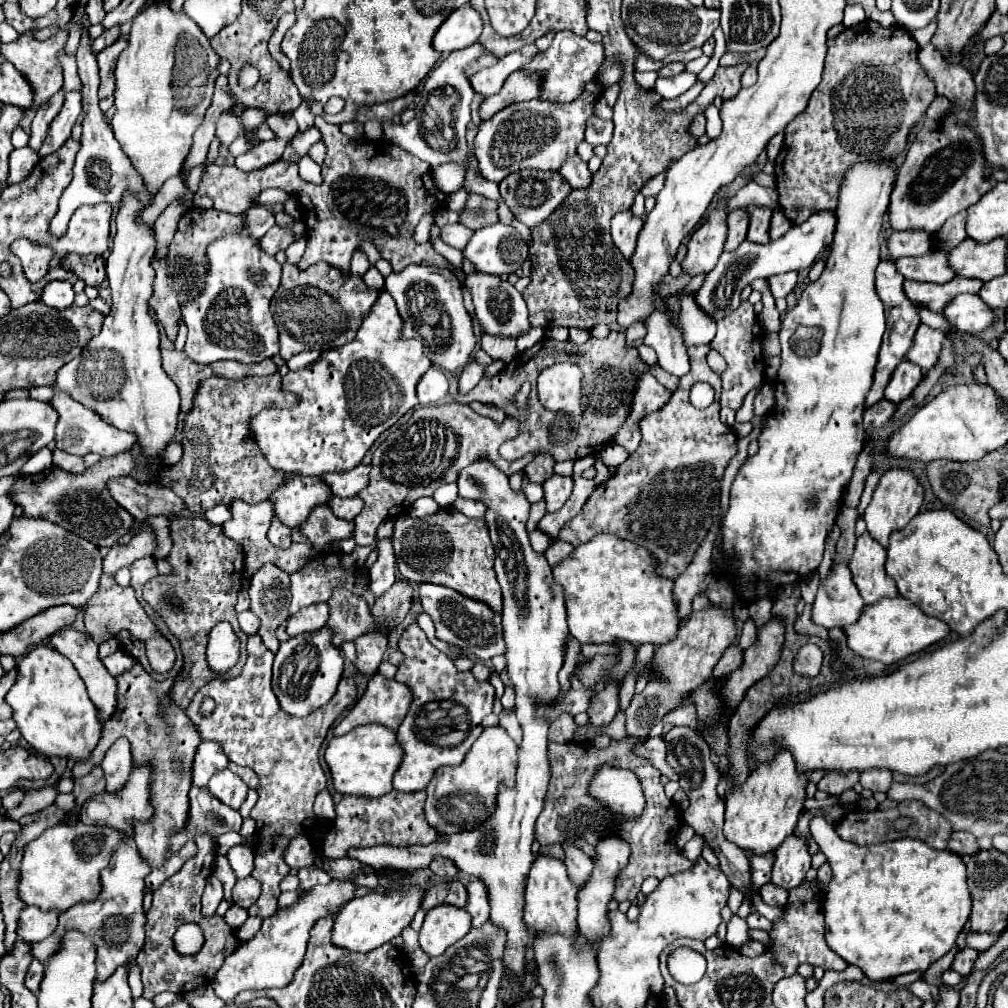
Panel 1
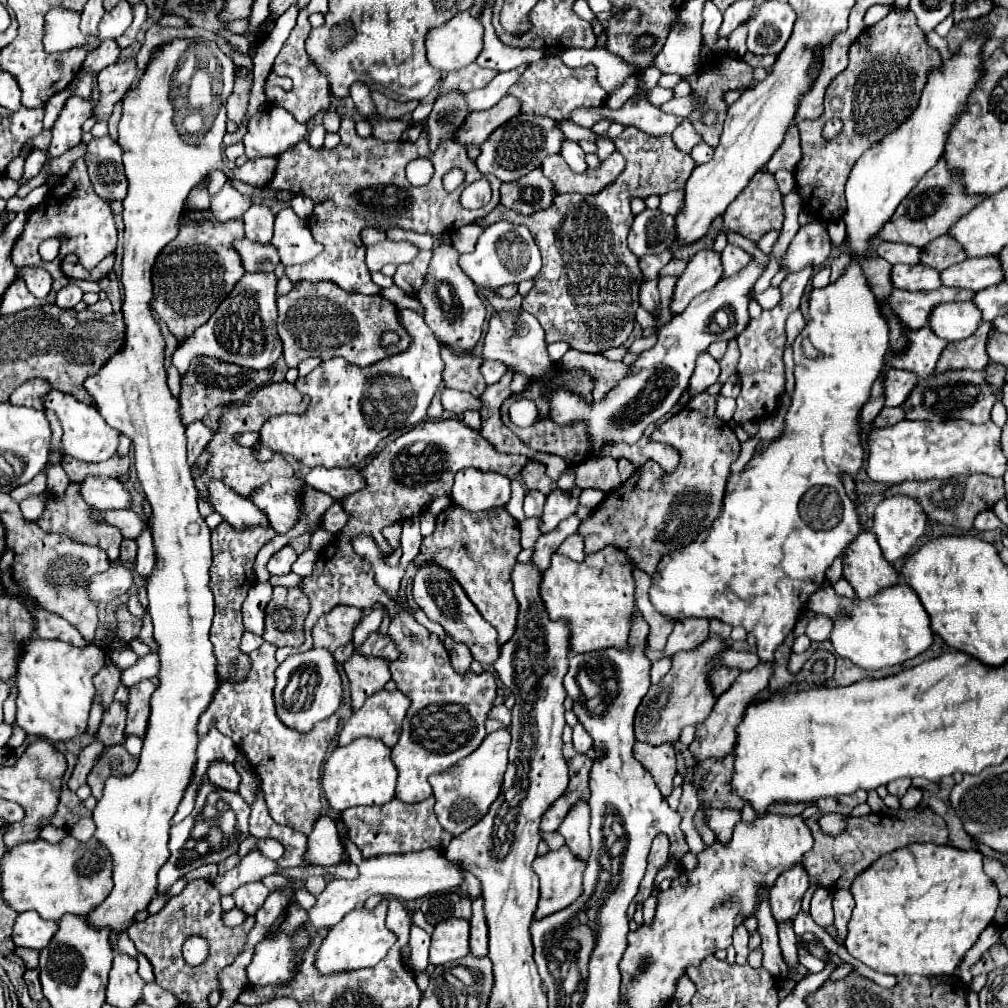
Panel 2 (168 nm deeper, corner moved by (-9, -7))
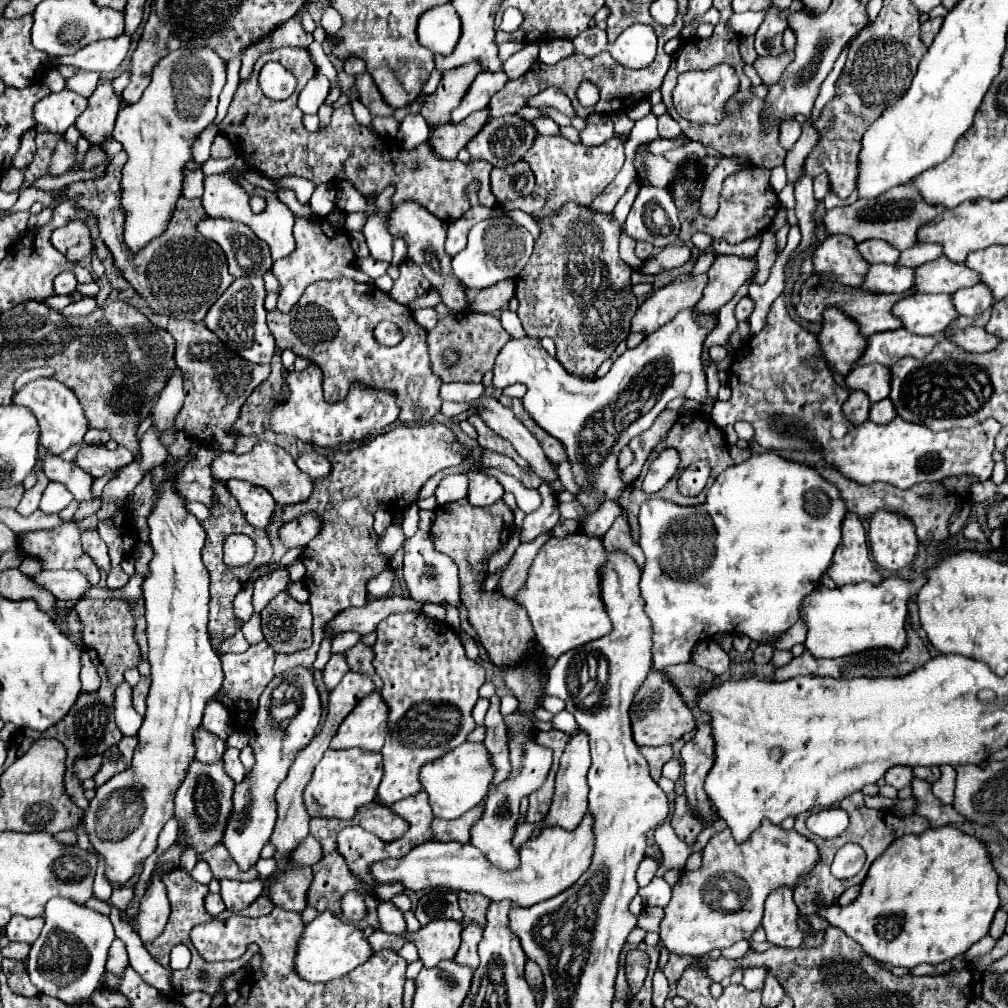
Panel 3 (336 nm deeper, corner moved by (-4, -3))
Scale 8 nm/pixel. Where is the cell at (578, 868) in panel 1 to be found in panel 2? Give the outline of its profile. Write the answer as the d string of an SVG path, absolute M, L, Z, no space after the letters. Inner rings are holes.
M586 801L576 803L558 827L558 833L566 839L570 851L574 851L574 855L578 855L584 861L590 855L588 827L590 827L590 807Z

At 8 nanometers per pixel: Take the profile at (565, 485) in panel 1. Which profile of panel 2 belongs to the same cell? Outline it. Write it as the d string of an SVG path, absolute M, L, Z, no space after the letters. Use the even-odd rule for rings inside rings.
M554 489L544 505L544 513L540 517L540 533L548 533L552 529L556 529L556 525L562 519L568 519L570 515L574 515L578 507L578 499L572 497L568 491L562 489Z

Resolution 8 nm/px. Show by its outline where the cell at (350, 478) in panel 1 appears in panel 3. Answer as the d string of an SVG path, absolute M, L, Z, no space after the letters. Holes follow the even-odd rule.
M309 451L309 453L301 455L297 459L297 467L303 473L307 473L311 479L325 479L325 477L329 477L329 471L331 471L331 463L329 463L327 455L317 453L317 451Z

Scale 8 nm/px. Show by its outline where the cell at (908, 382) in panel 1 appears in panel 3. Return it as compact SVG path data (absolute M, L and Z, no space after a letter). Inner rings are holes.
M859 365L847 375L845 383L849 389L865 391L871 403L889 397L889 369L885 365Z

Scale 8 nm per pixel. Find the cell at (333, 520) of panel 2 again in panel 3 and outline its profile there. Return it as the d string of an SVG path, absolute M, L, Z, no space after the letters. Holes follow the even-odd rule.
M313 511L289 521L283 525L283 529L279 531L283 543L287 547L305 547L321 529L321 517L313 515Z

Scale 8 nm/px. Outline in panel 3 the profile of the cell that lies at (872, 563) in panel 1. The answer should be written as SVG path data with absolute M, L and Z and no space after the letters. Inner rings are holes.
M847 513L843 521L843 541L835 549L829 577L835 581L837 587L863 581L871 581L877 585L883 579L869 557L865 527L853 513Z

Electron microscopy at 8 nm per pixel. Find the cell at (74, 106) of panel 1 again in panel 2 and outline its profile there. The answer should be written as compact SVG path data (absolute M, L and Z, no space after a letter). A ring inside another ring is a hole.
M72 95L64 103L58 119L52 125L52 143L48 149L50 157L58 157L80 143L82 137L80 127L90 115L92 115L92 103L82 97Z

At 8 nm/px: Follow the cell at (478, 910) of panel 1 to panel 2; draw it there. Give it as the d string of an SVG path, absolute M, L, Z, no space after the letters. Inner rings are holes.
M482 899L472 901L472 919L470 919L470 955L484 957L486 955L486 939L488 939L488 927L486 917L482 909Z

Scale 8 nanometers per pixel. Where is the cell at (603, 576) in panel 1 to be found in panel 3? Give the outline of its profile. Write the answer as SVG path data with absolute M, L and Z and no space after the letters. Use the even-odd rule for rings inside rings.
M573 533L569 537L551 537L535 557L517 601L527 609L535 639L543 645L547 657L557 659L565 651L605 637L611 631L609 615L601 599L601 569L607 563L607 551L599 537Z

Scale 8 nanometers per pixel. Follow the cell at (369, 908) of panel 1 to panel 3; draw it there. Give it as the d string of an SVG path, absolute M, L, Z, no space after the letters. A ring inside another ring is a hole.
M319 913L307 927L299 941L299 951L295 959L297 973L311 983L327 983L341 975L347 975L373 955L373 947L363 935L363 931L353 923L343 923L335 913Z

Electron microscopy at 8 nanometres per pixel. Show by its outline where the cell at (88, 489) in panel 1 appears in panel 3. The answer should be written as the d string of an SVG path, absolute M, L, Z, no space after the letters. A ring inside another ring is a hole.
M87 531L87 533L81 533L81 545L83 545L83 551L101 567L101 569L109 569L111 563L109 563L109 555L107 555L107 547L105 547L105 541L101 541L99 533L97 531Z

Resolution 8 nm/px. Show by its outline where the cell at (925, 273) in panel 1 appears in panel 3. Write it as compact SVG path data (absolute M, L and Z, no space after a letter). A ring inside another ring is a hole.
M885 263L871 265L861 287L873 293L903 293L913 287L913 269Z

